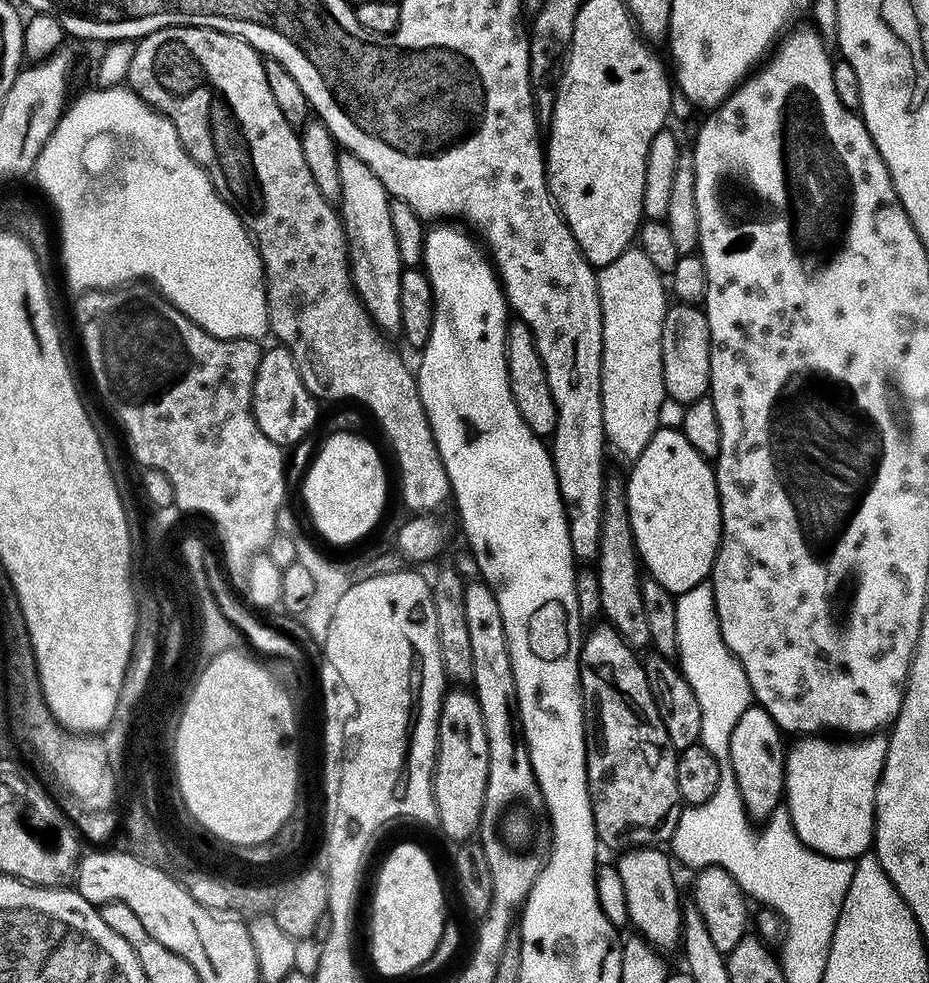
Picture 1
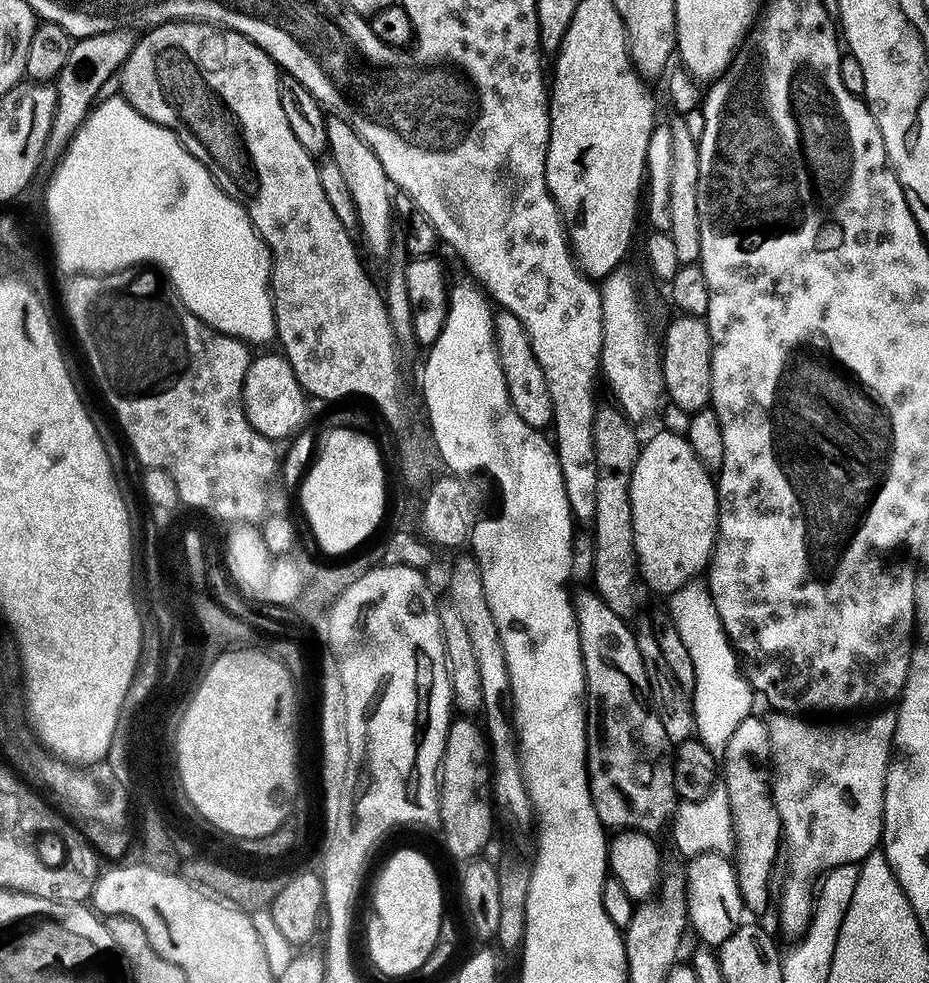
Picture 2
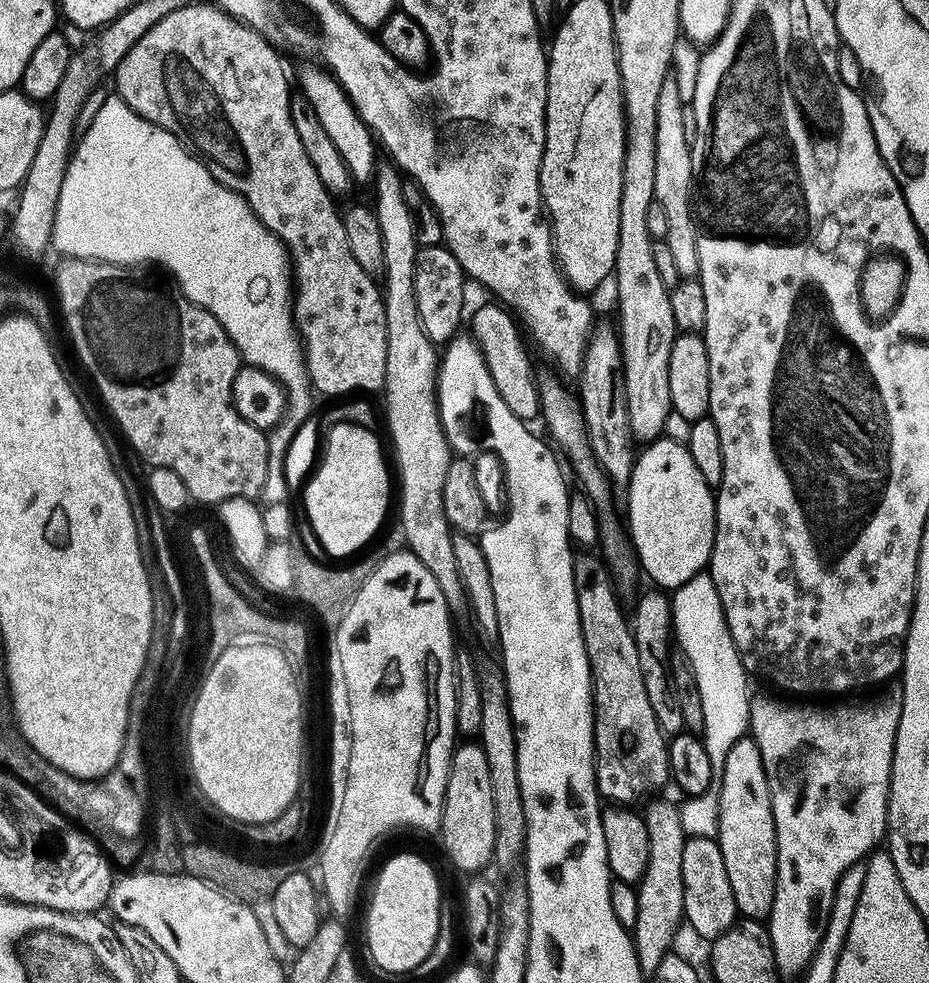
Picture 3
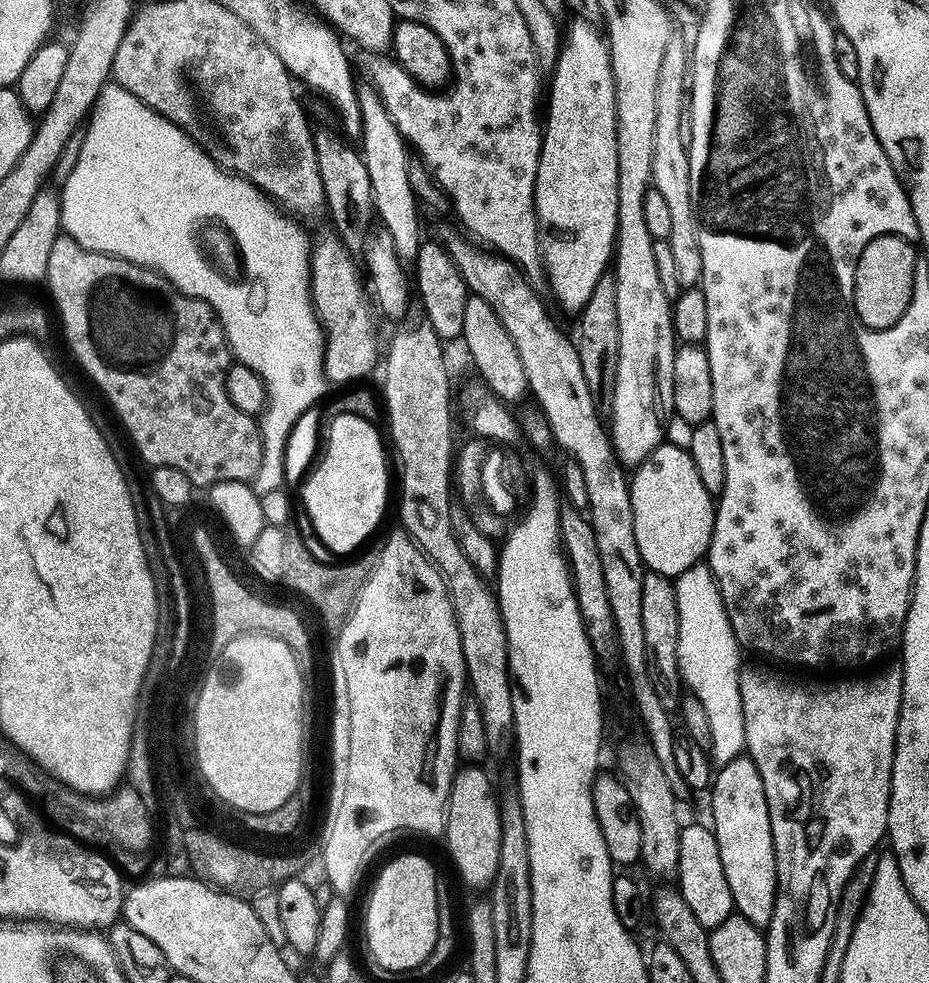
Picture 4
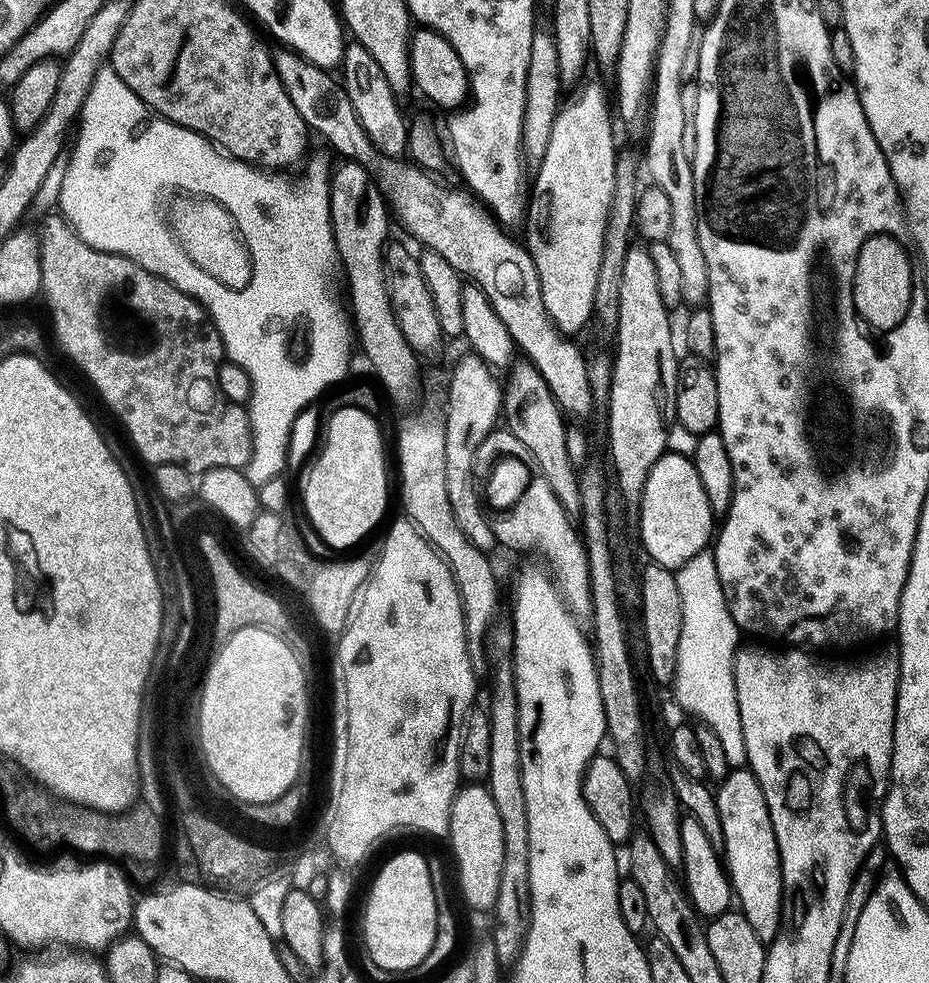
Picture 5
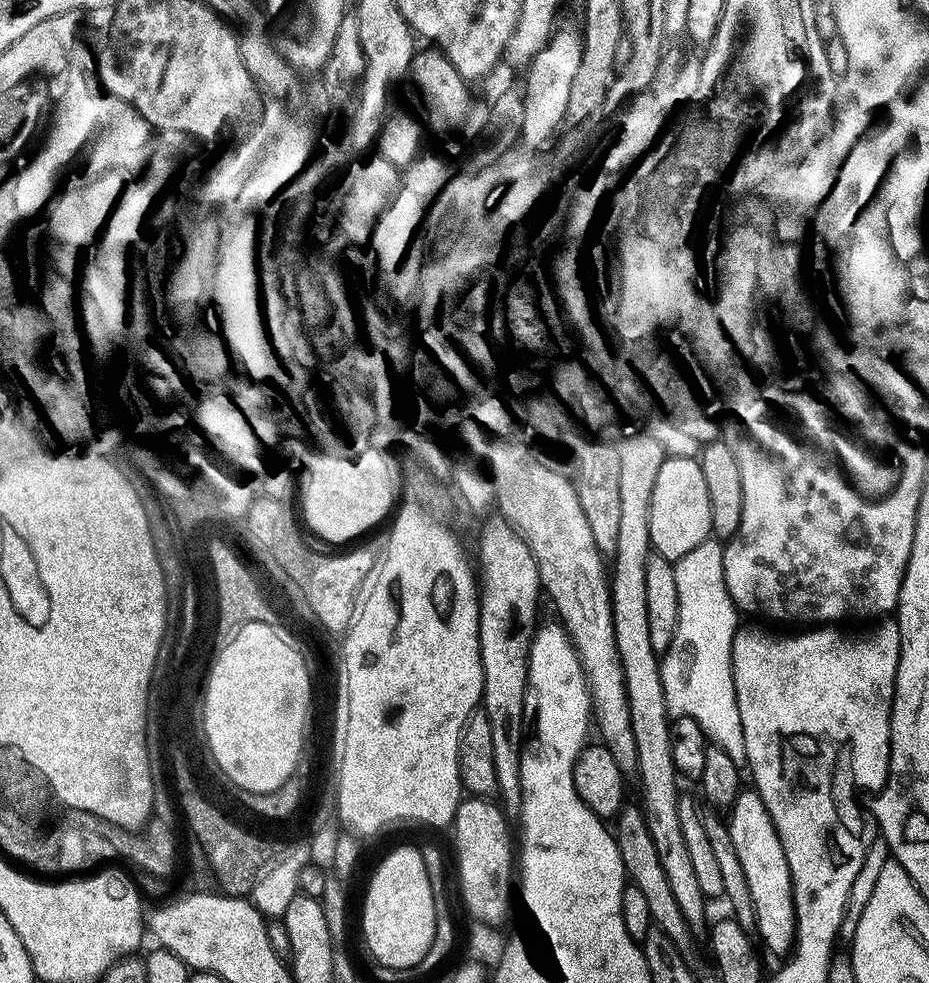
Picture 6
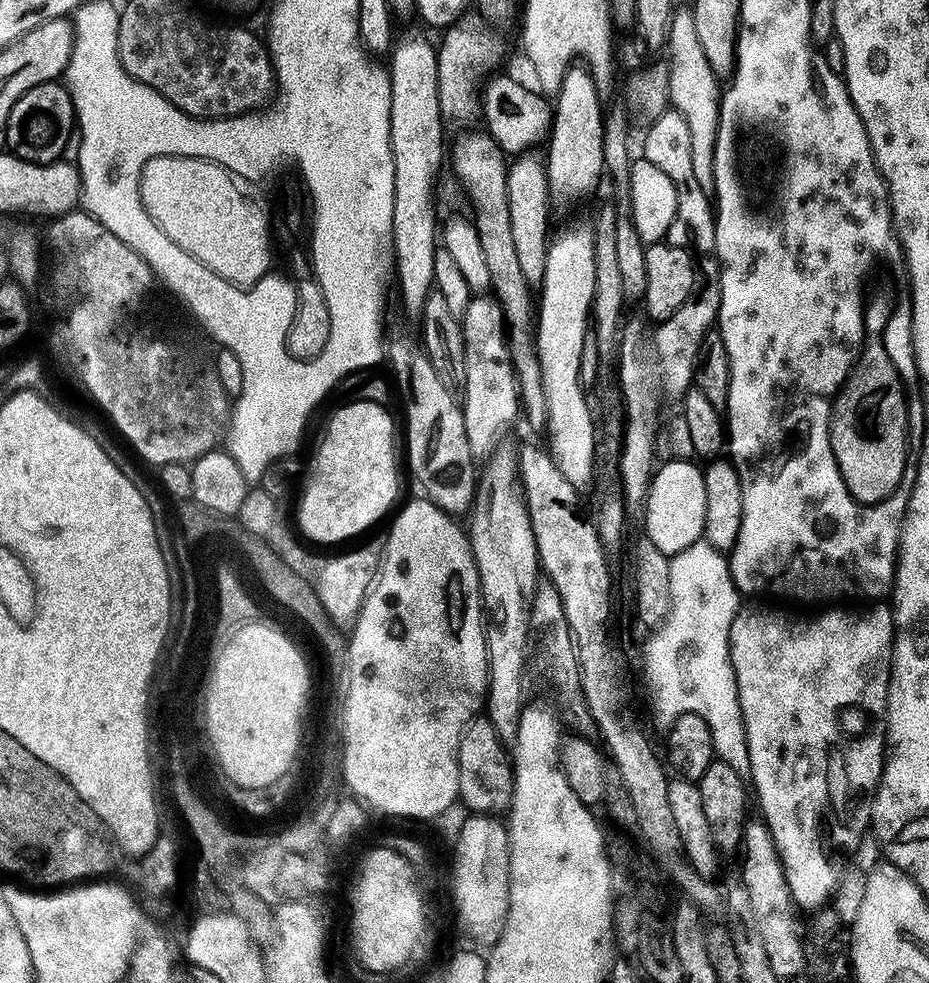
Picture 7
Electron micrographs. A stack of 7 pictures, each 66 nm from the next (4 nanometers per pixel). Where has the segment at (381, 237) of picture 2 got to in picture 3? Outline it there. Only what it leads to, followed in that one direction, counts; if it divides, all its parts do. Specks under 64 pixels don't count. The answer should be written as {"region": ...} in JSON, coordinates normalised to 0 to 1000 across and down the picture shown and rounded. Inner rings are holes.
{"region":[[[344,67],[336,68],[340,69],[324,71],[322,93],[334,104],[334,108],[338,108],[338,116],[342,124],[347,124],[351,136],[355,136],[355,144],[360,144],[364,157],[368,157],[368,165],[372,165],[380,184],[384,188],[392,187],[395,183],[397,186],[404,180],[407,170],[407,162],[405,163],[407,146],[402,139],[400,131],[384,116],[383,107],[376,104],[366,84],[357,78],[357,74]]]}

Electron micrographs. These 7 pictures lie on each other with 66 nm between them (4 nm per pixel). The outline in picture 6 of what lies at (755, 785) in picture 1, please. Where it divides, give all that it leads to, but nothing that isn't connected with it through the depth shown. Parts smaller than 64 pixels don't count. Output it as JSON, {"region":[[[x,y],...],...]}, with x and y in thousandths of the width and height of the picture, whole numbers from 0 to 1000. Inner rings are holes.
{"region":[[[802,801],[792,809],[792,815],[788,817],[783,827],[781,837],[786,854],[790,857],[791,868],[794,869],[794,876],[798,877],[803,891],[803,898],[807,903],[817,959],[819,961],[822,959],[833,972],[840,973],[839,975],[847,974],[857,954],[850,881],[846,877],[846,865],[842,865],[837,844],[833,844],[829,824],[825,824],[825,816],[820,816],[813,801]]]}

